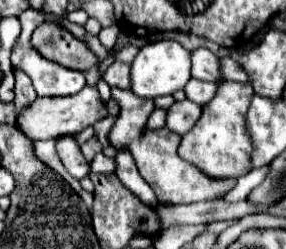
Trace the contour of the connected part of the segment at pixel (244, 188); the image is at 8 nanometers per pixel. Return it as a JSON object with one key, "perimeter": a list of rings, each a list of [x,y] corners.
{"perimeter":[[[265,165],[259,169],[255,169],[249,172],[245,176],[241,176],[237,179],[237,184],[232,191],[230,191],[225,201],[229,203],[235,203],[243,200],[247,197],[248,193],[256,186],[263,182],[263,179],[269,172],[269,165]]]}

